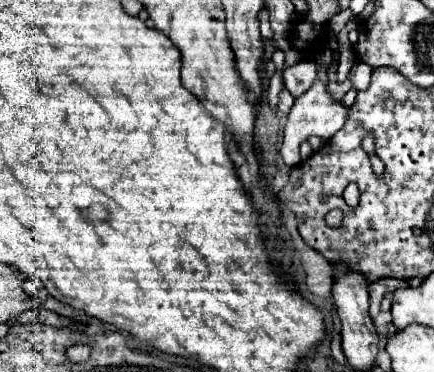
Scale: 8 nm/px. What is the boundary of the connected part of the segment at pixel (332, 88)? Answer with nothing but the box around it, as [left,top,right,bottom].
[327,78,352,100]

